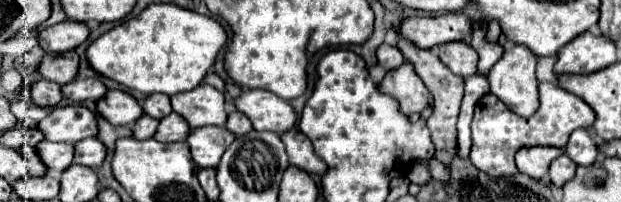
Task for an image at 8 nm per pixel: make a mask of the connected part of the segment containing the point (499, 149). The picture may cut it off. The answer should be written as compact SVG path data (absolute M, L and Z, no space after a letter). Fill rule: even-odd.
M553 81L553 82L552 82ZM557 81L538 82L540 106L538 111L530 119L518 119L514 111L510 111L496 95L488 93L484 95L474 109L474 119L472 119L472 151L470 159L472 163L492 175L514 175L516 173L516 163L514 155L522 147L560 147L564 149L568 143L568 137L576 129L586 129L592 127L596 121L596 115L588 103L584 103L580 97L568 93L562 89Z

